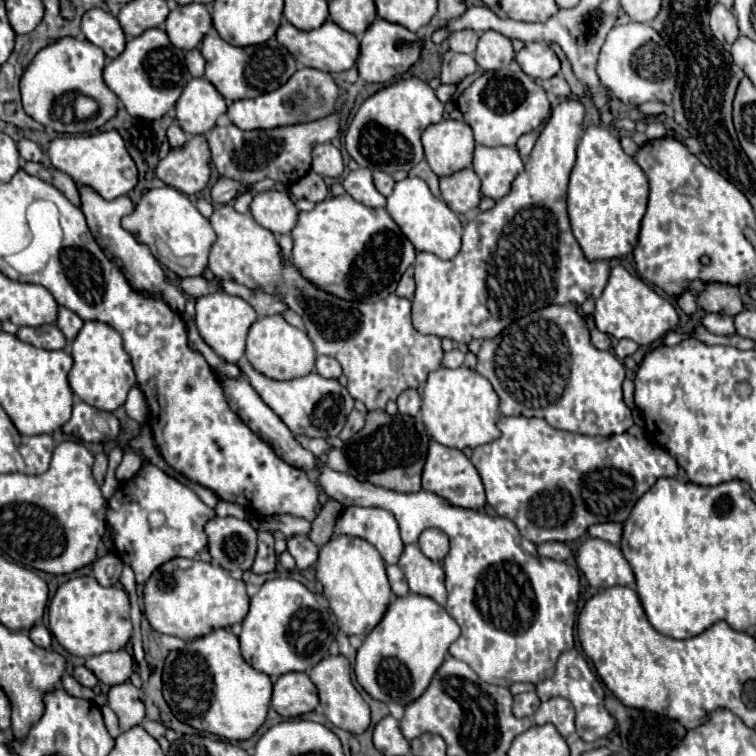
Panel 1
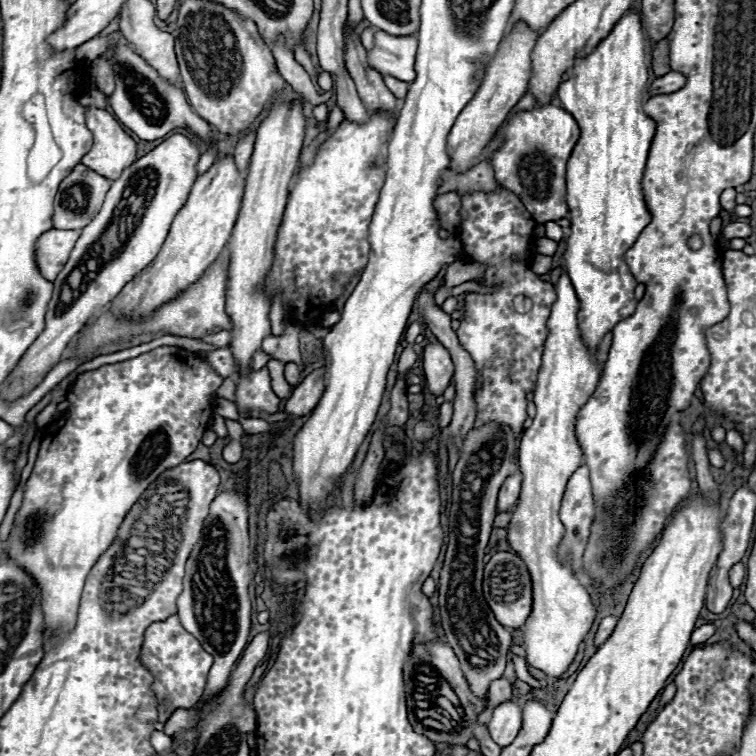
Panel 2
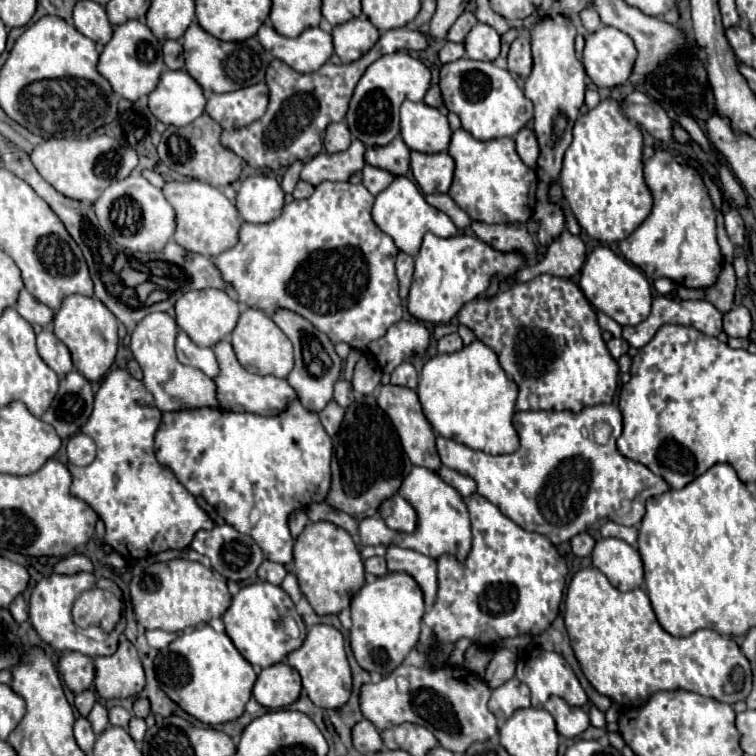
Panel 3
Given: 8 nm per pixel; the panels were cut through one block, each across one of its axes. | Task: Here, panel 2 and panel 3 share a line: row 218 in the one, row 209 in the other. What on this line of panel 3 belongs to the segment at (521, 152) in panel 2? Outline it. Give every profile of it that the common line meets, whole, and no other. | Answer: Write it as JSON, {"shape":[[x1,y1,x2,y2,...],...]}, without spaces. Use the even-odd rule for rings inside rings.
{"shape":[[562,14,544,16,540,18,540,22,536,22,530,28,534,66,530,76,526,78,524,94,534,104,534,132,542,150,536,170,540,184,538,184,536,208,534,208,534,220,540,224,538,242,542,246,548,246,564,230,564,214,558,206,554,206,548,200,548,184,558,178,564,152,572,142,572,126,576,122,580,106,584,104,586,72,582,62,574,54,574,36,576,36,574,22]]}

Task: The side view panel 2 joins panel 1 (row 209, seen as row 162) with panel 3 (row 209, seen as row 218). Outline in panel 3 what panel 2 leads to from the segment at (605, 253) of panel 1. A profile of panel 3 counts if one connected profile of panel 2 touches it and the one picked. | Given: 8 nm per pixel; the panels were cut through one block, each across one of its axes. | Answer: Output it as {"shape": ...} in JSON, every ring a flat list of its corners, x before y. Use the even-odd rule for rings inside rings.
{"shape":[[606,98,576,120,572,136,558,176,564,198,590,238,600,242,624,240,652,210,652,194,642,176,642,132,624,116,620,102]]}

